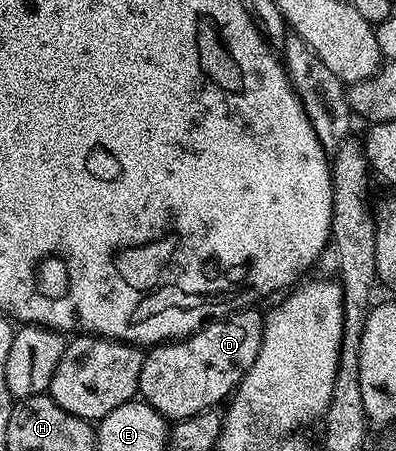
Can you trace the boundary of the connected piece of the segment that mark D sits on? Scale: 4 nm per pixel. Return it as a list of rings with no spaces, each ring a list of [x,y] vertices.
[[[244,308],[204,323],[200,331],[189,336],[154,345],[143,358],[138,395],[169,422],[188,420],[222,405],[261,350],[265,316],[255,311],[259,310]]]

